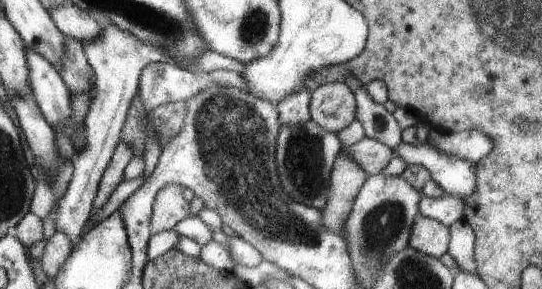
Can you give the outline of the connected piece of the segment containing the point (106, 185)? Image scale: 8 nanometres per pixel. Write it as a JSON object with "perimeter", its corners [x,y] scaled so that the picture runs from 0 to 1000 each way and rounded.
{"perimeter":[[[221,488],[212,505],[201,564],[197,564],[197,578],[194,592],[190,592],[186,619],[183,619],[179,668],[175,668],[172,702],[168,702],[164,751],[161,751],[161,765],[153,772],[153,785],[149,785],[149,810],[157,806],[170,779],[175,779],[175,765],[172,765],[168,751],[194,709],[194,696],[197,696],[201,671],[208,668],[212,644],[225,623],[227,588],[244,536],[245,516],[242,516],[242,502],[238,502],[234,488]]]}

